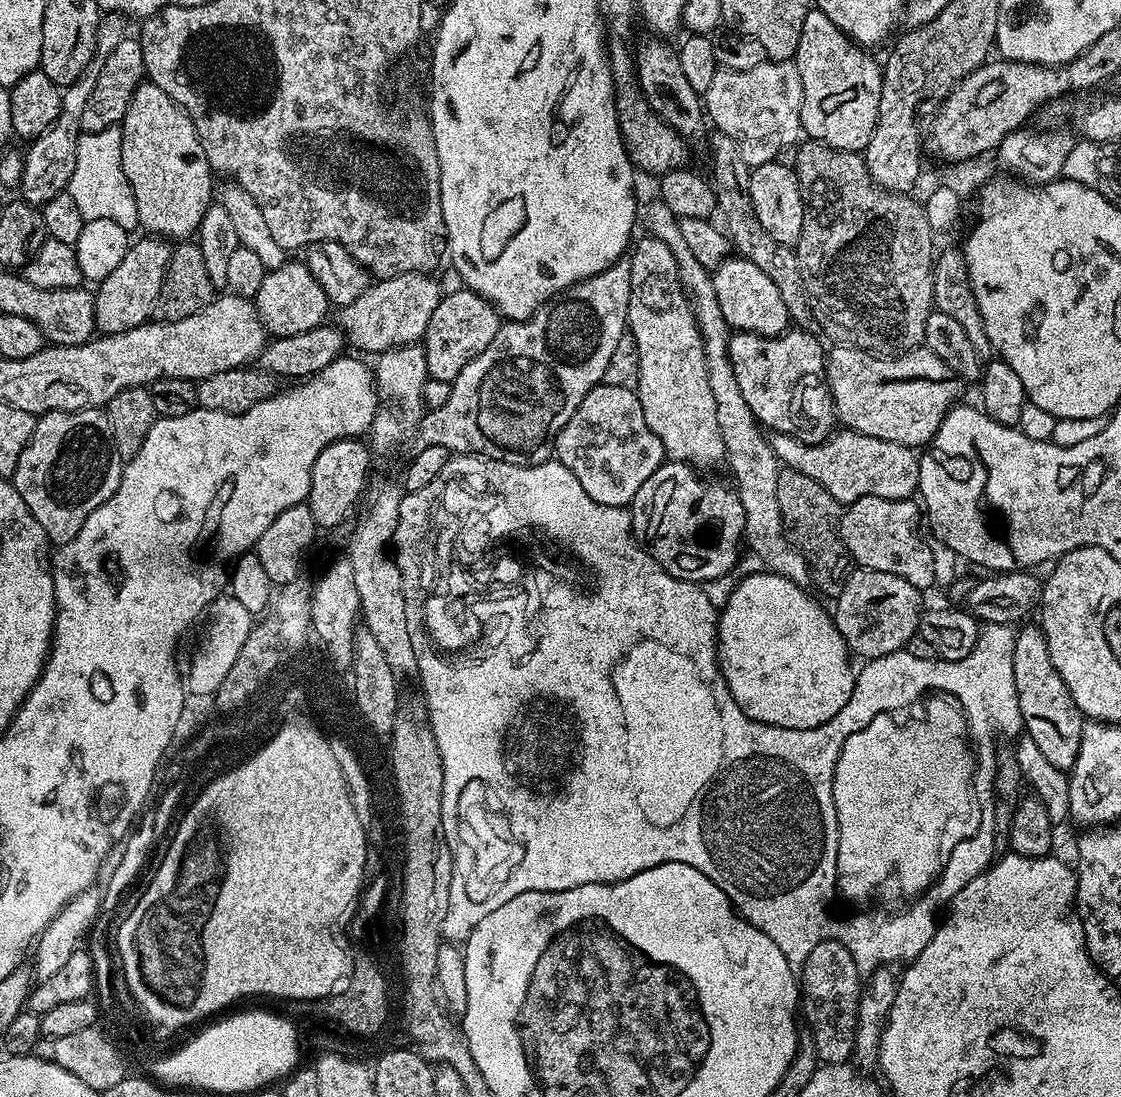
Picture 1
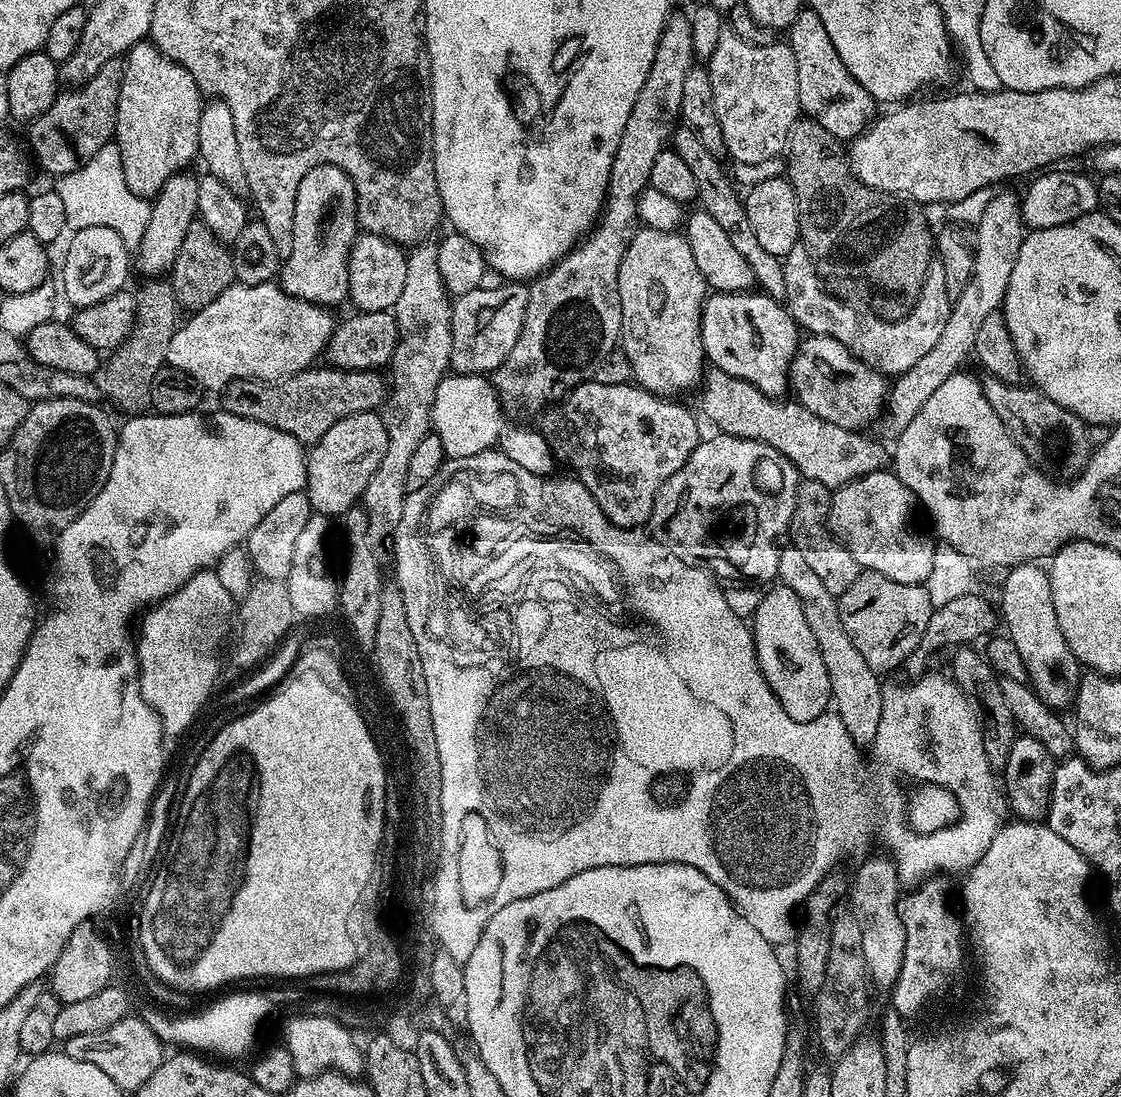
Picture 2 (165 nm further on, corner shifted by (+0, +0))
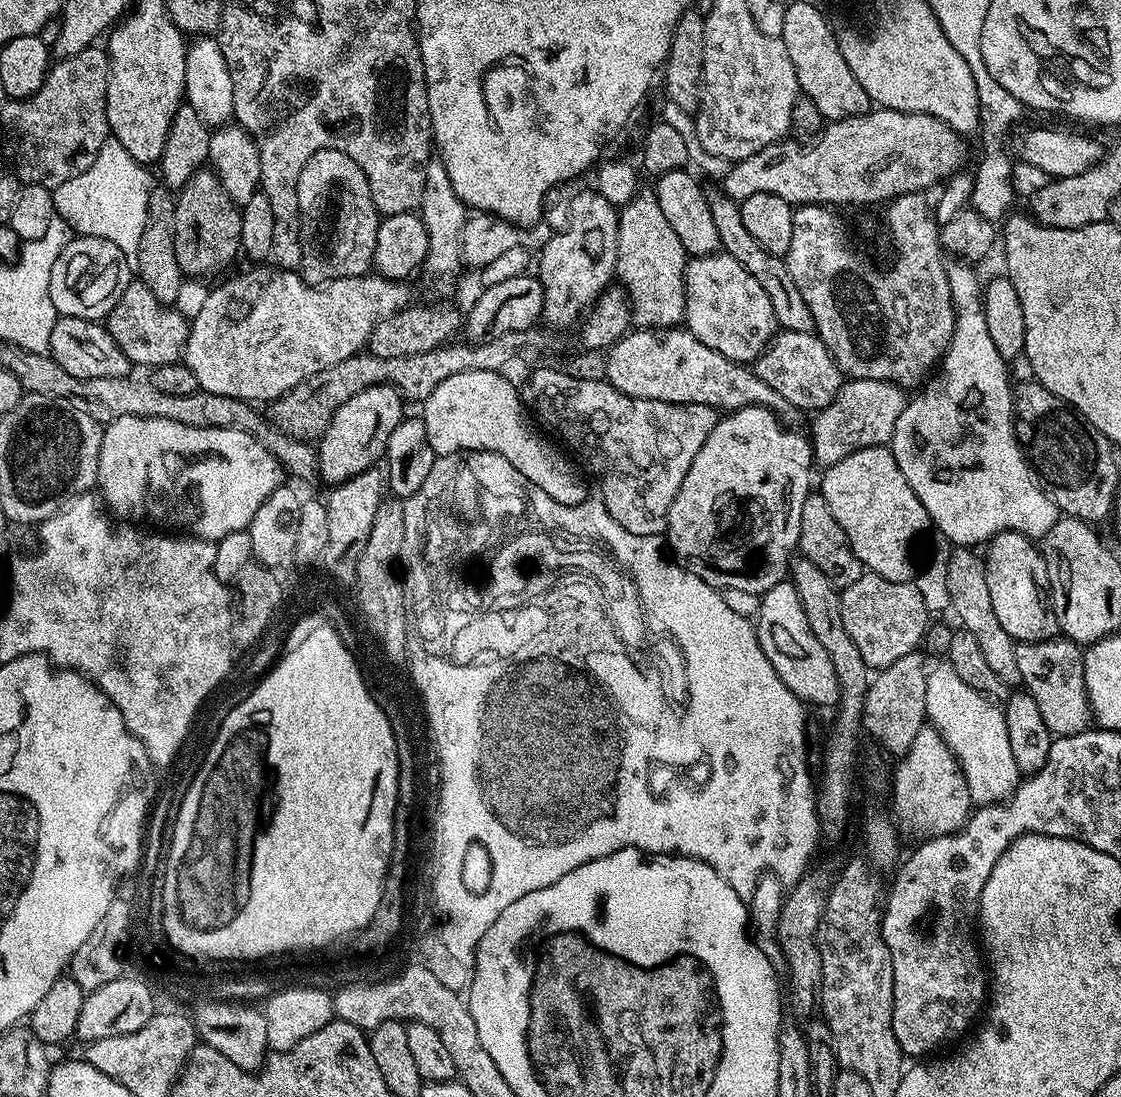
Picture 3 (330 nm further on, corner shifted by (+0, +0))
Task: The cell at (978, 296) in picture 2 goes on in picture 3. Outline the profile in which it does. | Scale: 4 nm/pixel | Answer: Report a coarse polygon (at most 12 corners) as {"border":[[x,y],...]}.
{"border":[[849,379],[811,417],[813,461],[891,445],[901,385]]}

